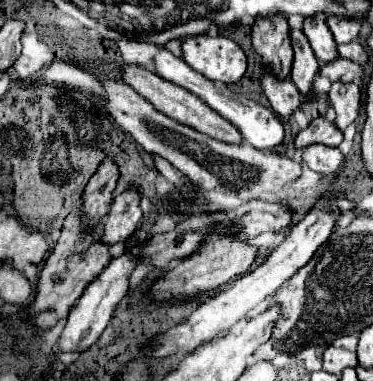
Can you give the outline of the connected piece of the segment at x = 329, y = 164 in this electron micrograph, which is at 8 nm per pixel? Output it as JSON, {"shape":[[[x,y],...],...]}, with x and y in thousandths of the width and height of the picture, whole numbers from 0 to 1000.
{"shape":[[[826,383],[826,394],[810,394],[810,415],[831,446],[869,462],[901,457],[922,425],[922,404],[906,388],[879,383]]]}

